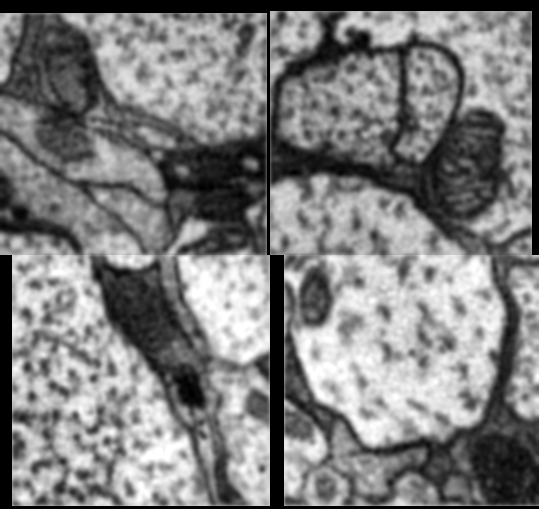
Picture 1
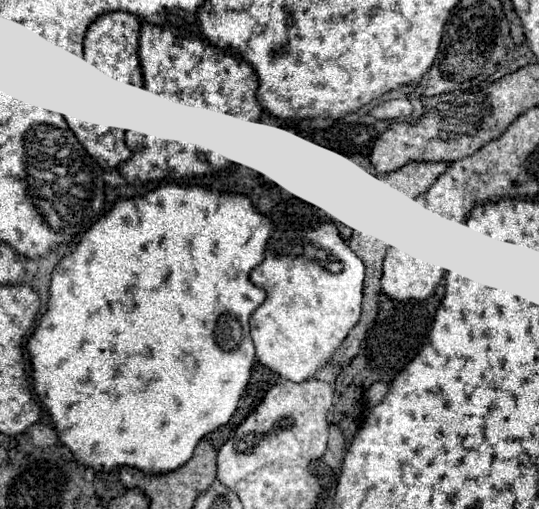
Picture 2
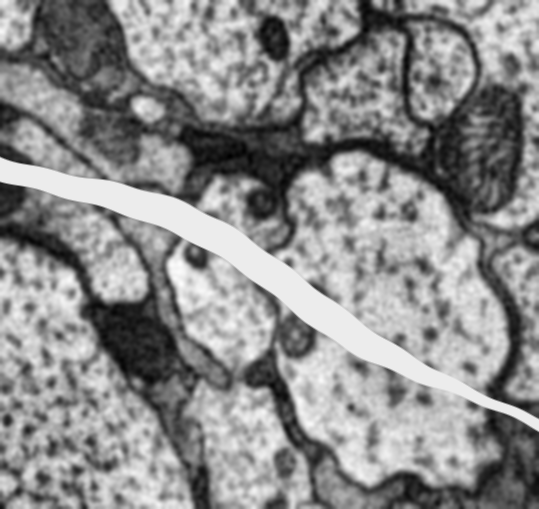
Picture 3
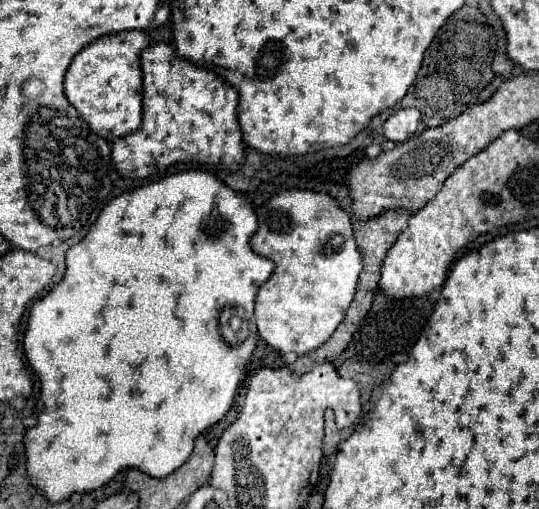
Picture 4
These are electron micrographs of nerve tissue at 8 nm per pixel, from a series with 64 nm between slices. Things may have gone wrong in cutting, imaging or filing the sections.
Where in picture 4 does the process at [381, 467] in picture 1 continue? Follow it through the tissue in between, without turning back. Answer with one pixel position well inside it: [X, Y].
[158, 497]

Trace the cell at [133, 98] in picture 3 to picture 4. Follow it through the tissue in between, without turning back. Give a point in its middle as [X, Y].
[401, 125]

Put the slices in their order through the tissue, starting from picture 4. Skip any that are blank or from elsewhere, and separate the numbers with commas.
4, 3, 2, 1

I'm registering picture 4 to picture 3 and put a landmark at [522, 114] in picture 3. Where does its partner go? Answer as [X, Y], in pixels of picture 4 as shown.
[23, 130]

